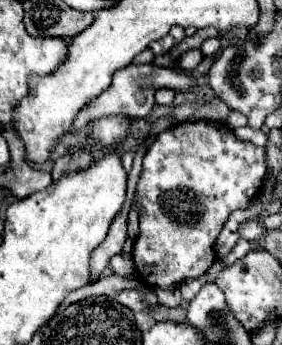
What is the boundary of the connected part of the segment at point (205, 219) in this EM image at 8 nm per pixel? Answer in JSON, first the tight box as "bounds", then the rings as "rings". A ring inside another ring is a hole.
{"bounds":[132,120,266,288],"rings":[[[194,120],[194,122],[180,122],[180,124],[174,124],[172,128],[164,130],[158,134],[156,142],[148,148],[146,156],[144,156],[144,164],[142,164],[142,174],[140,174],[140,182],[136,186],[136,196],[134,196],[134,204],[138,208],[138,214],[140,214],[140,234],[138,234],[138,240],[134,244],[134,250],[132,250],[132,258],[134,258],[134,264],[136,264],[136,278],[148,286],[156,286],[156,288],[172,288],[174,284],[180,284],[188,278],[198,278],[202,274],[206,274],[206,270],[214,264],[216,256],[214,256],[214,242],[224,226],[224,222],[228,220],[230,212],[234,210],[246,210],[262,192],[262,184],[264,184],[264,176],[266,176],[266,148],[260,148],[260,146],[254,146],[252,142],[244,142],[244,140],[238,140],[234,136],[234,132],[224,124],[224,122],[212,122],[212,120]]]}

